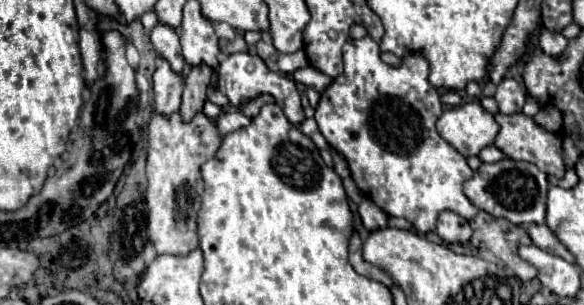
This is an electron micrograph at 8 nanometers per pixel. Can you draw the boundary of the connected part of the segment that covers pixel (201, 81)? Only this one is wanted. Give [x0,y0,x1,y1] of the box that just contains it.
[180,63,212,121]

